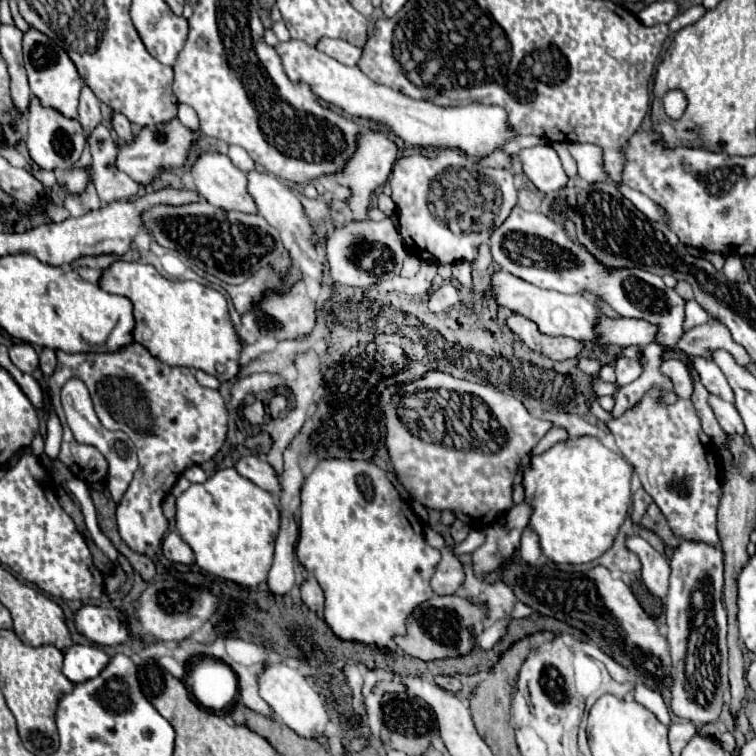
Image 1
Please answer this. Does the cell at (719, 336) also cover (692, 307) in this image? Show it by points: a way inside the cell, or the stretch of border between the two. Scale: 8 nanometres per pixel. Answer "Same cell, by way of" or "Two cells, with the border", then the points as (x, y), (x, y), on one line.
Two cells, with the border (684, 332), (690, 331), (691, 329), (693, 329), (693, 327), (702, 324), (707, 324), (710, 321), (710, 318)

